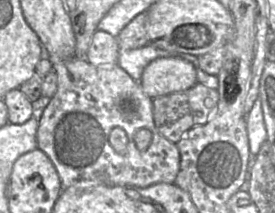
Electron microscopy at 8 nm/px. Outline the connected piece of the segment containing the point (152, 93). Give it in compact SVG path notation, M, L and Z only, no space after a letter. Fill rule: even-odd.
M158 58L150 62L139 80L147 96L154 99L187 90L197 83L193 64L176 58Z

